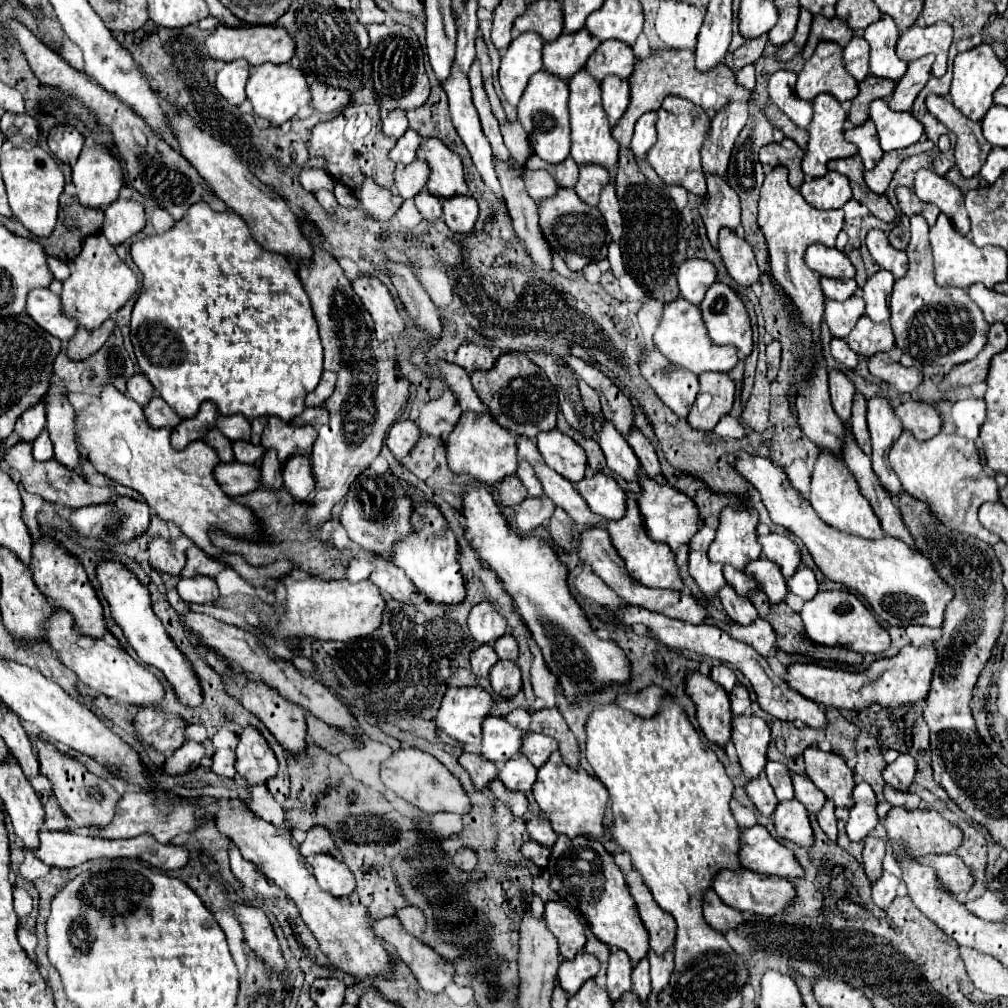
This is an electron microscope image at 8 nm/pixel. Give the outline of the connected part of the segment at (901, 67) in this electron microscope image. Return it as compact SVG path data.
M883 16L879 22L867 26L863 38L871 46L871 74L889 80L899 80L907 70L907 62L899 60L895 54L899 30L893 18Z

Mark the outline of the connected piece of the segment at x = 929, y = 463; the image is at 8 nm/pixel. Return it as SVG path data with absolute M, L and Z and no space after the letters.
M903 430L901 438L893 444L889 452L889 464L897 472L903 488L911 496L927 502L933 514L945 526L981 538L991 546L999 542L997 534L983 528L981 522L977 520L979 506L983 502L997 502L999 490L995 478L983 472L973 440L961 438L957 434L937 434L931 440L919 442L909 430Z

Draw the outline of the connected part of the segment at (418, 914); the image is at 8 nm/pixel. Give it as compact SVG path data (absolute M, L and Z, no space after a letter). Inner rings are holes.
M403 906L403 908L397 910L395 916L399 918L401 926L403 926L409 934L421 938L423 930L425 930L425 916L423 916L421 910L417 910L417 908L413 908L413 906Z

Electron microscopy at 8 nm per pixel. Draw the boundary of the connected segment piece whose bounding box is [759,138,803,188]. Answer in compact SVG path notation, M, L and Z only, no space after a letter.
M789 138L783 142L771 142L759 150L759 162L763 166L785 166L789 170L789 182L791 186L799 188L803 182L803 170L801 170L803 150Z

